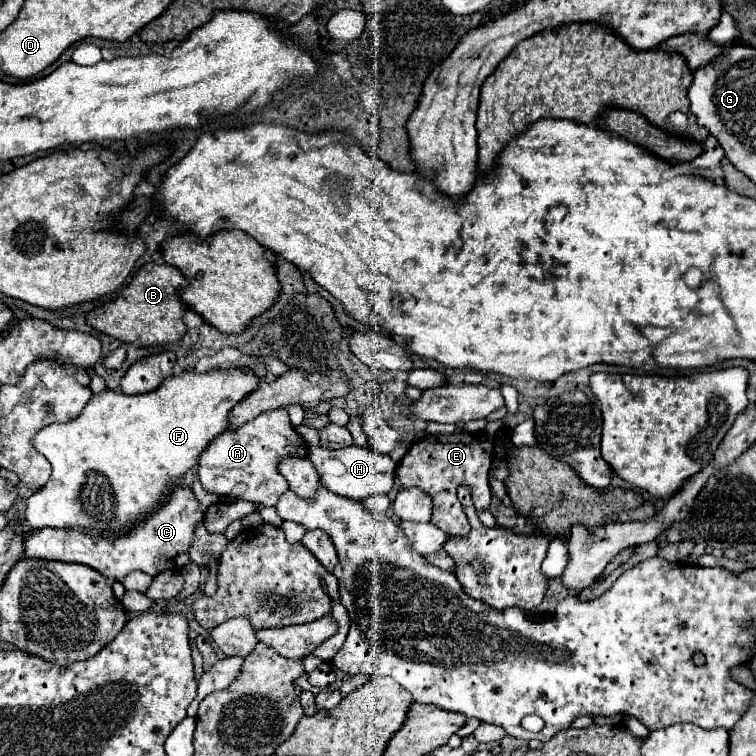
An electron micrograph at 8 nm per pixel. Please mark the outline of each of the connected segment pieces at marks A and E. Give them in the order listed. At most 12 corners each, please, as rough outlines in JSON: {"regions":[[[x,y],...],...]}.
{"regions":[[[288,411],[226,429],[200,455],[206,491],[268,507],[306,457]],[[486,433],[428,435],[398,463],[396,485],[432,497],[432,523],[466,537],[456,499],[470,487],[490,505],[494,441]]]}

